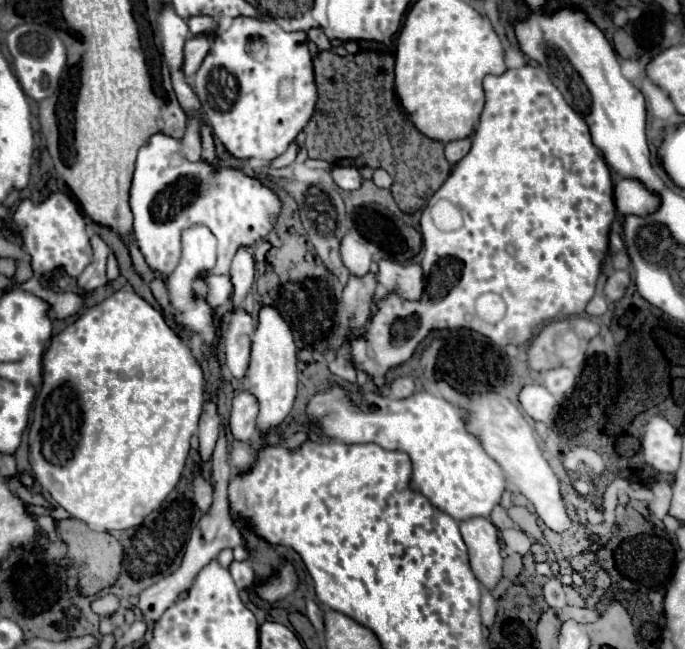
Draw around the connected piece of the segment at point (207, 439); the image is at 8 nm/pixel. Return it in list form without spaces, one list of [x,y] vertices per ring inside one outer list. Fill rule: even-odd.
[[[210,399],[210,401],[204,405],[204,411],[202,411],[202,417],[200,417],[200,429],[198,429],[202,461],[206,461],[206,459],[212,455],[212,445],[216,445],[220,421],[222,421],[222,419],[220,419],[220,415],[218,415],[218,405]]]

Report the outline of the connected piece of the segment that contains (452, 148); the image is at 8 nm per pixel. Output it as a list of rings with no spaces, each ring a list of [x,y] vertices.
[[[470,137],[468,139],[460,139],[460,141],[452,141],[452,143],[448,143],[444,147],[444,155],[446,155],[450,165],[456,165],[468,151],[470,151]]]

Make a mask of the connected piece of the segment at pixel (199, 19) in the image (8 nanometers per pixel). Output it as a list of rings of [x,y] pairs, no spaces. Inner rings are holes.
[[[194,15],[188,19],[188,27],[192,33],[204,33],[204,29],[212,29],[212,25],[218,27],[218,23],[206,15]]]

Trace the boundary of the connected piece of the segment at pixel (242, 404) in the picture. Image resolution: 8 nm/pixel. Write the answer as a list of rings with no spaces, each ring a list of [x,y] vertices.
[[[242,391],[234,397],[228,421],[234,439],[248,441],[256,433],[256,413],[256,401],[252,401],[252,395],[248,391]]]

